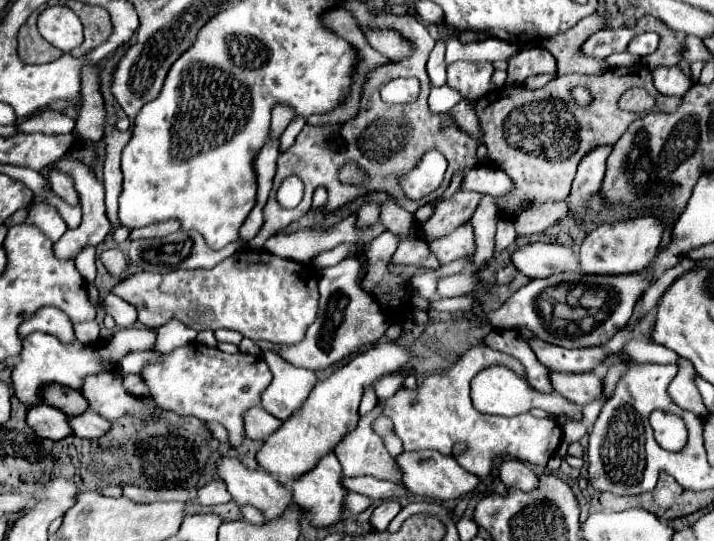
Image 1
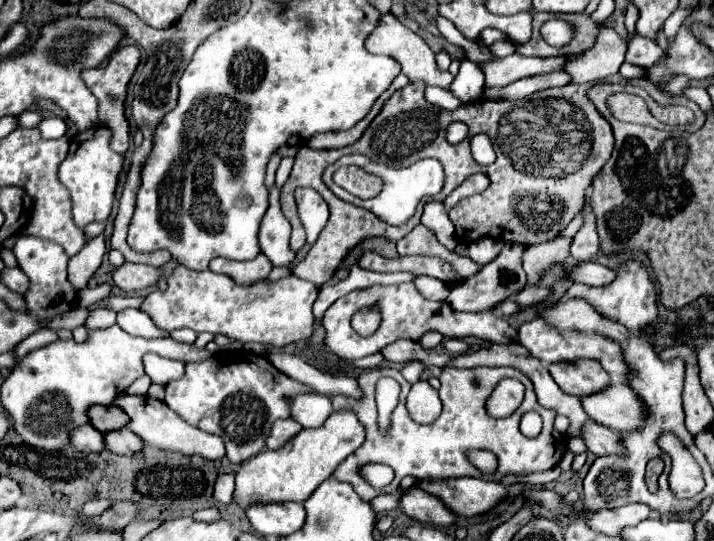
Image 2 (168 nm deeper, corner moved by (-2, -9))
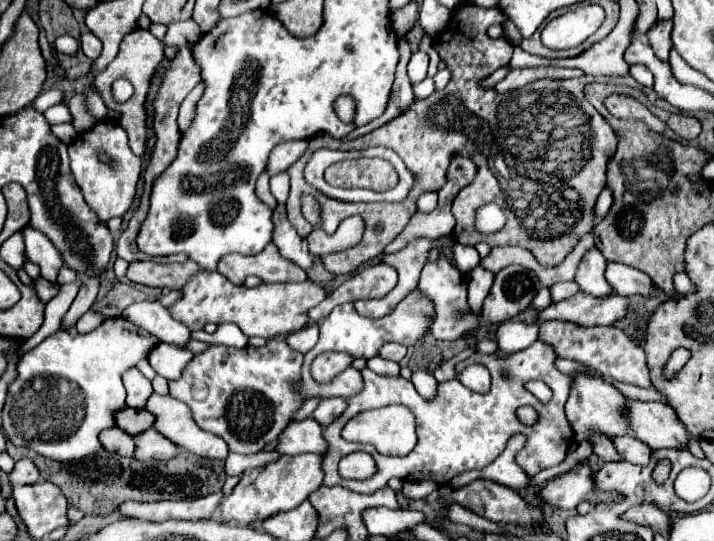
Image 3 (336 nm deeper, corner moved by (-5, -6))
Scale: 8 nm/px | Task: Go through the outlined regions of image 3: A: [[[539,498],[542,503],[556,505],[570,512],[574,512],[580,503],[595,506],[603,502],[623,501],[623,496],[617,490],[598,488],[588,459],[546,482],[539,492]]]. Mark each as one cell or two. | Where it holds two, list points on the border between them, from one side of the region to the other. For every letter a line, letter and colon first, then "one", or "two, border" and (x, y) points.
A: one

